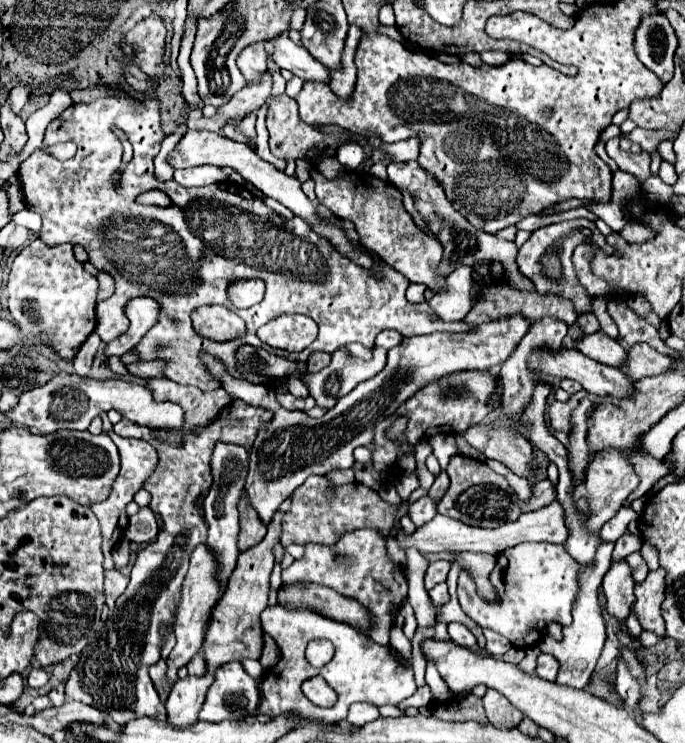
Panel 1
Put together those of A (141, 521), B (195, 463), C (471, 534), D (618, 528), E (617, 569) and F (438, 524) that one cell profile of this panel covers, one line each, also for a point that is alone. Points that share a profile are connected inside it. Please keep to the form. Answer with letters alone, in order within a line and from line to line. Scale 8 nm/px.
A
B
C F
D
E

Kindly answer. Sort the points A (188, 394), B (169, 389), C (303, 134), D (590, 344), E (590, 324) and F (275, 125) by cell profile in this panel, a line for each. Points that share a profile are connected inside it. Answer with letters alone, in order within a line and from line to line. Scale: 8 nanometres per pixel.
A B
C F
D
E

